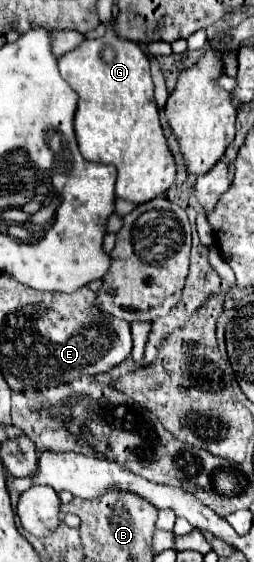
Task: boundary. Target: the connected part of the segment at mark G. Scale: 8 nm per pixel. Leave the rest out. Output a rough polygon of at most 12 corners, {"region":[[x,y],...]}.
{"region":[[108,32],[64,54],[82,156],[116,196],[164,194],[176,166],[150,60]]}

